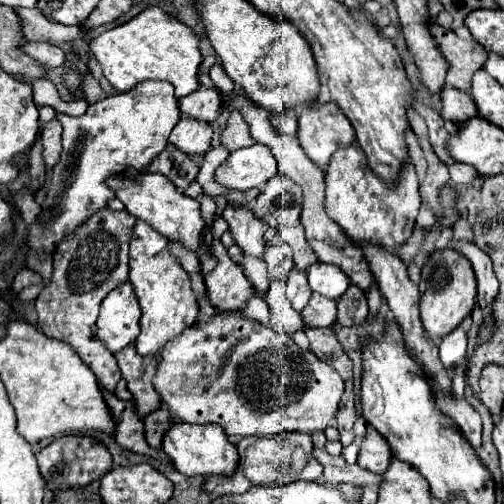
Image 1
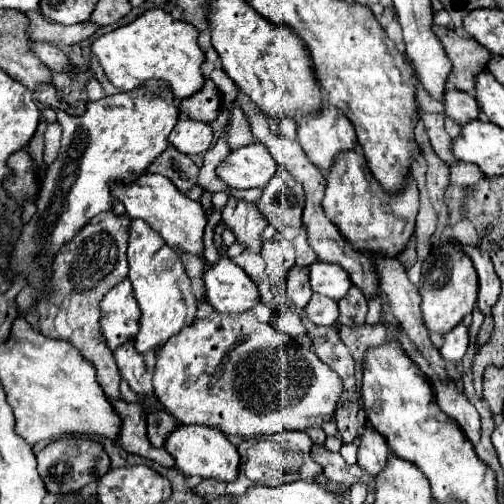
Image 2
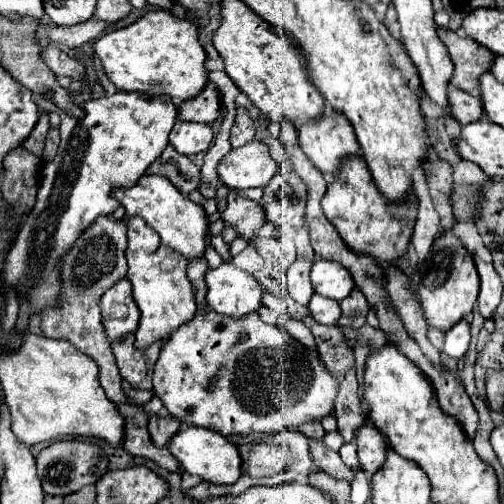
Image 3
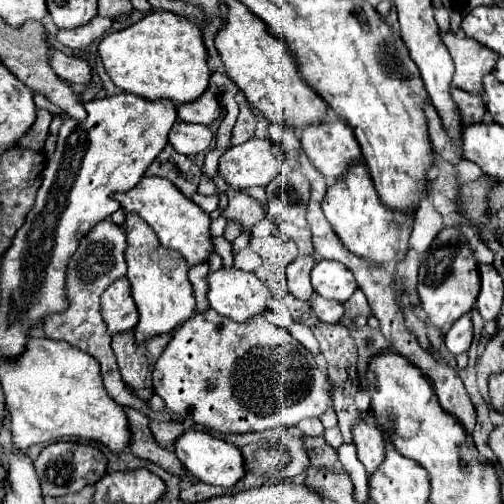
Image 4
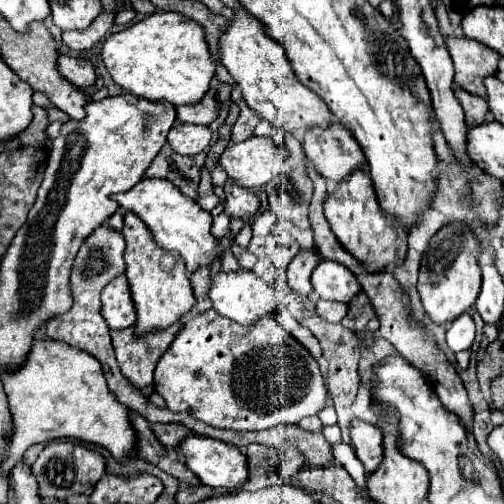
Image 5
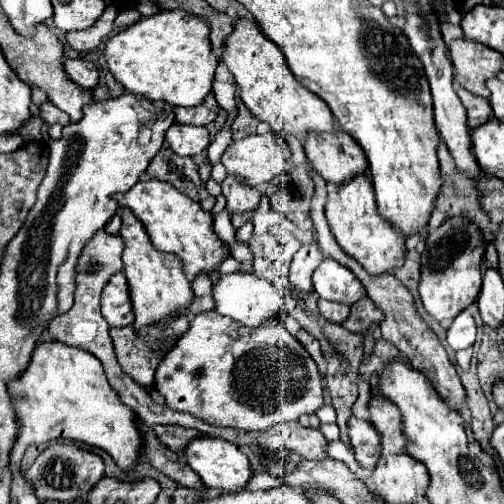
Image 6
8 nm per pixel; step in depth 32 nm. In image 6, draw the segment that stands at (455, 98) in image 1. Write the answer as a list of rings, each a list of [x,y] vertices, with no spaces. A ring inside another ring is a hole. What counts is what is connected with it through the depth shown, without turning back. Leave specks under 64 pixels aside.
[[[464,88],[458,90],[458,96],[460,96],[462,104],[468,110],[468,126],[470,128],[478,128],[478,126],[482,126],[484,122],[490,120],[492,106],[490,106],[490,102],[486,98],[480,98],[480,96],[464,90]]]

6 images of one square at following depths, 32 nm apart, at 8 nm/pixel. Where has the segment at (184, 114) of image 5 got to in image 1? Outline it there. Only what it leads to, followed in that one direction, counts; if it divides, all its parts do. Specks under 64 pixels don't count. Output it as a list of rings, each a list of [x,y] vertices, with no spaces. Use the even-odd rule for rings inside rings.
[[[200,74],[200,88],[180,100],[180,112],[202,122],[214,122],[220,116],[222,94],[214,86],[210,76]]]

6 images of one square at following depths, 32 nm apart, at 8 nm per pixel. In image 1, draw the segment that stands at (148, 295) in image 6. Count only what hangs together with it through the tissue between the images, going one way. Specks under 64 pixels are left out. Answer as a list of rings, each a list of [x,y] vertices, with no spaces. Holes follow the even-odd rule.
[[[136,220],[128,258],[130,258],[130,282],[134,286],[136,298],[142,308],[140,336],[136,338],[136,350],[142,356],[146,354],[154,356],[162,350],[162,346],[170,338],[178,336],[184,328],[196,322],[196,314],[198,314],[196,296],[190,288],[188,274],[184,272],[180,260],[170,254],[164,236],[160,236],[156,230],[144,224],[144,220]]]

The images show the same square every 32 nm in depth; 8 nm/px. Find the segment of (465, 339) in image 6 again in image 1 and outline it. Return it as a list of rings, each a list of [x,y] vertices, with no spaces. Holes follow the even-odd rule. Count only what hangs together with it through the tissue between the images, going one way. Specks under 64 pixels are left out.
[[[460,326],[456,330],[452,330],[448,336],[444,336],[444,340],[440,344],[440,360],[444,362],[446,368],[458,366],[464,360],[466,344],[468,344],[466,332]]]

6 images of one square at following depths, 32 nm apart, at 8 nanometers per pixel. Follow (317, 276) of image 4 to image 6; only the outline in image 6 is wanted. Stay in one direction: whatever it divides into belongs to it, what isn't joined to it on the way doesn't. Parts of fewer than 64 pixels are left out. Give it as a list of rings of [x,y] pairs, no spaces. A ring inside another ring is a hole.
[[[326,258],[314,272],[314,292],[324,300],[354,304],[366,296],[360,280],[342,264]]]

